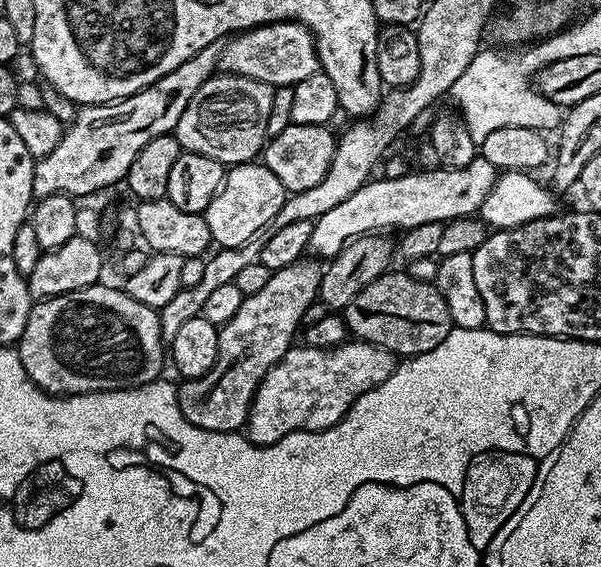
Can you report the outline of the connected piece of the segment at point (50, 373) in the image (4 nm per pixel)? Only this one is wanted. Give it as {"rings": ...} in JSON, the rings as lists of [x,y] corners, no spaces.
{"rings":[[[106,283],[90,284],[87,288],[82,288],[69,294],[54,296],[48,300],[41,300],[32,303],[31,313],[25,322],[25,330],[21,338],[17,341],[17,358],[21,366],[25,366],[25,374],[29,374],[31,381],[36,384],[42,392],[50,392],[52,396],[85,396],[88,392],[116,392],[122,388],[139,388],[142,384],[148,384],[160,379],[165,364],[165,342],[161,338],[161,326],[159,325],[159,313],[154,308],[145,306],[137,302],[122,287],[106,288]]]}

